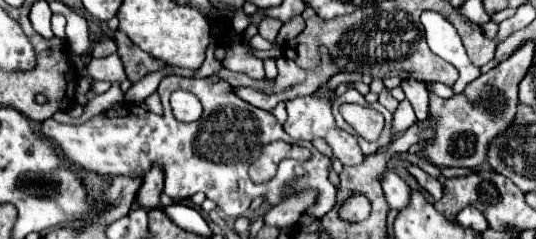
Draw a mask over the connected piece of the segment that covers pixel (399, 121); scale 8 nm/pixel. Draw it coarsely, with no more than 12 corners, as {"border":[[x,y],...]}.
{"border":[[410,101],[394,113],[394,133],[402,133],[416,123]]}

